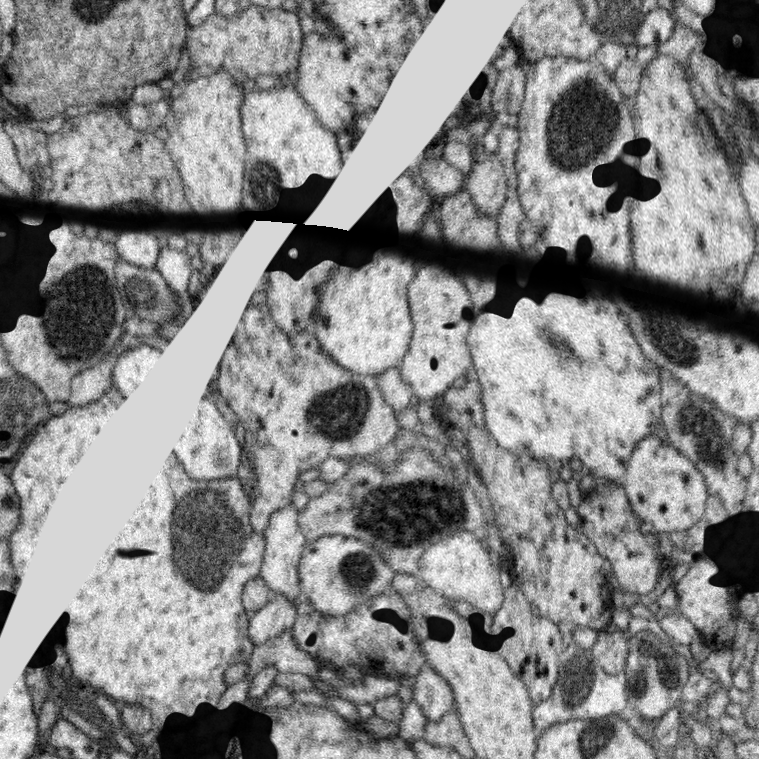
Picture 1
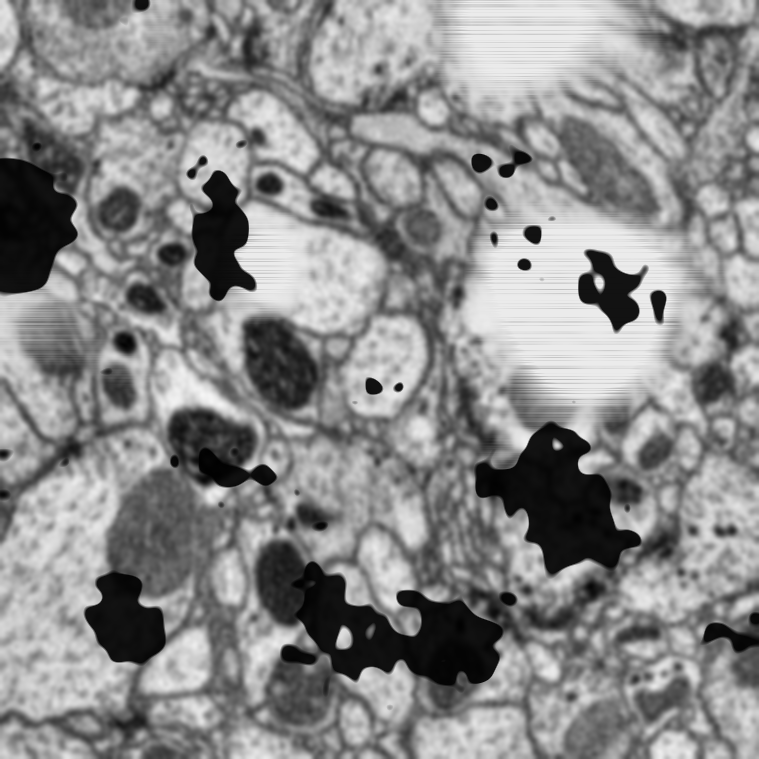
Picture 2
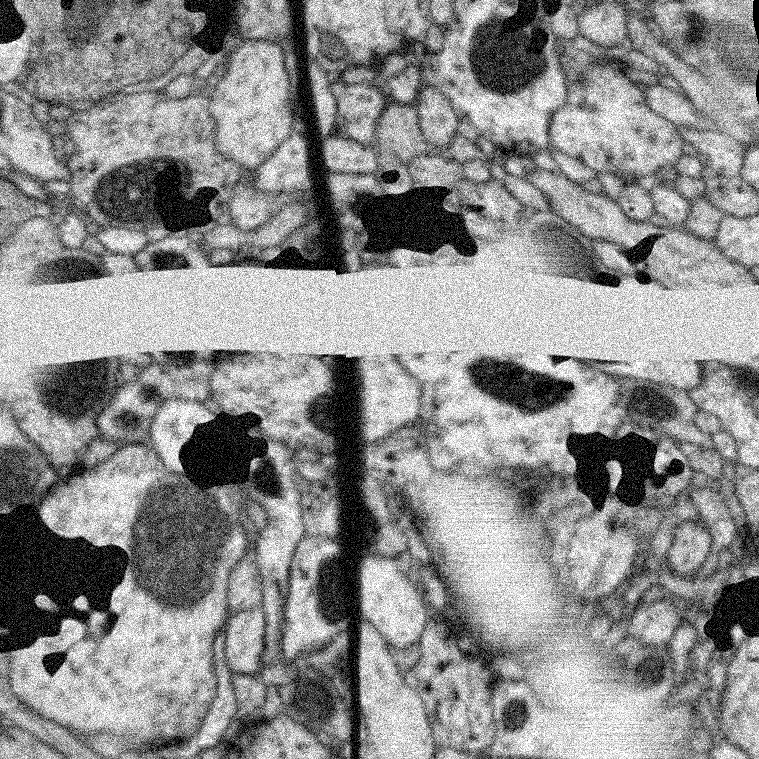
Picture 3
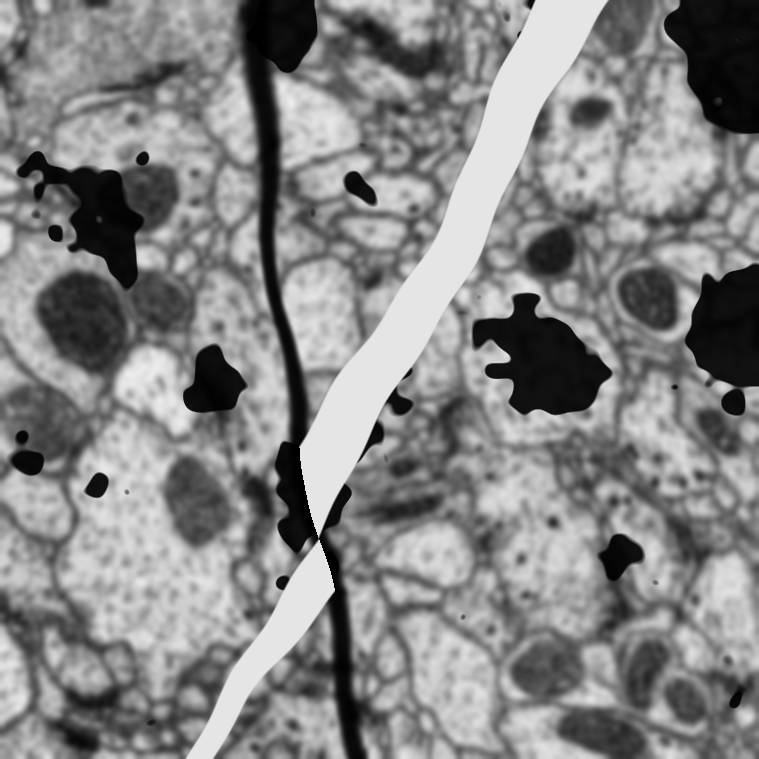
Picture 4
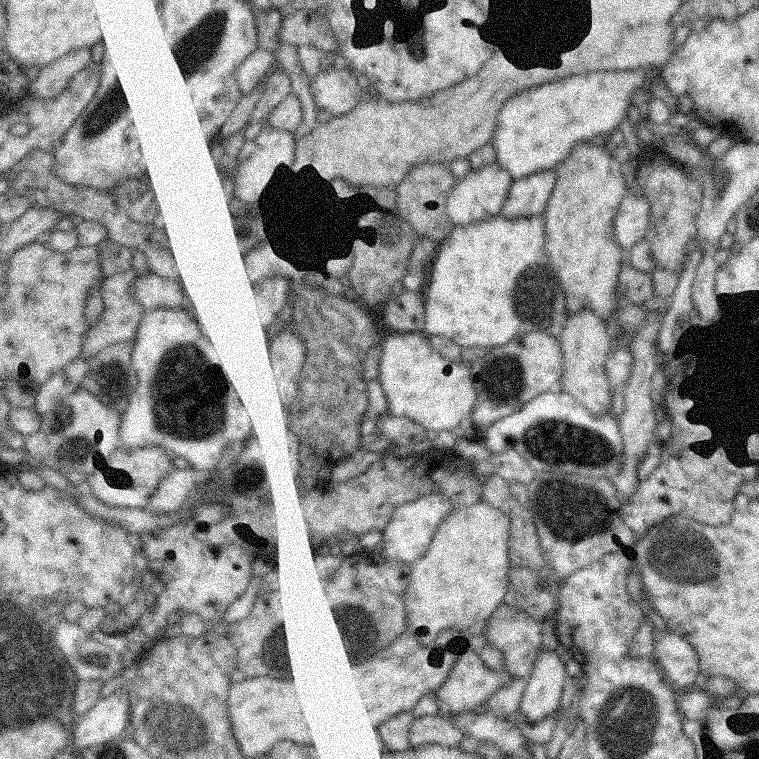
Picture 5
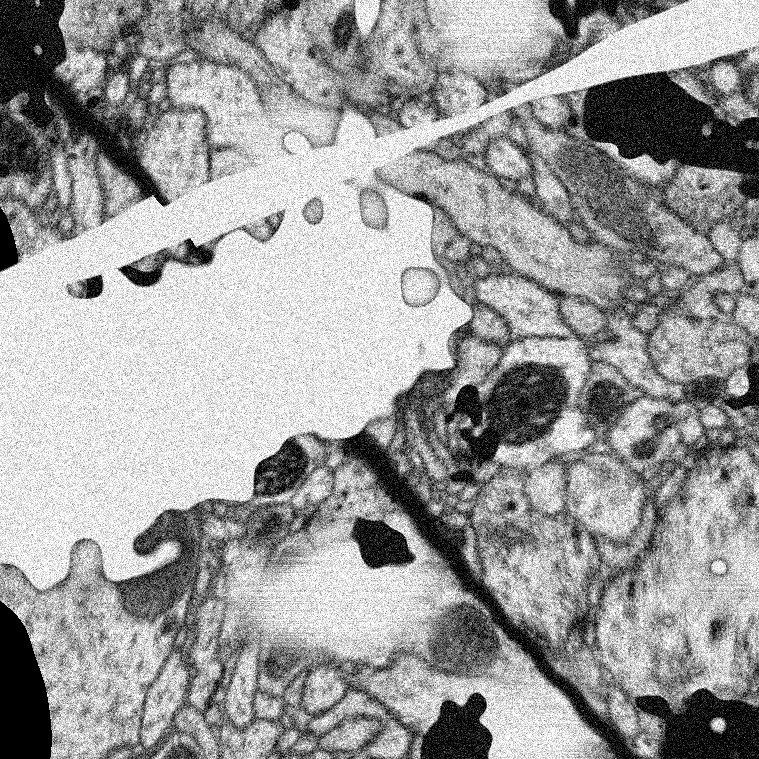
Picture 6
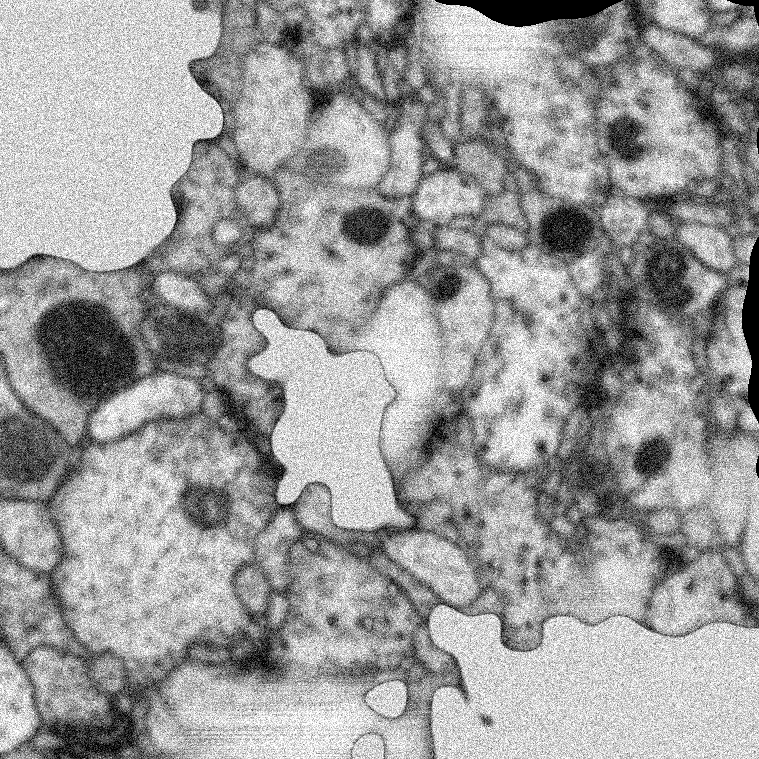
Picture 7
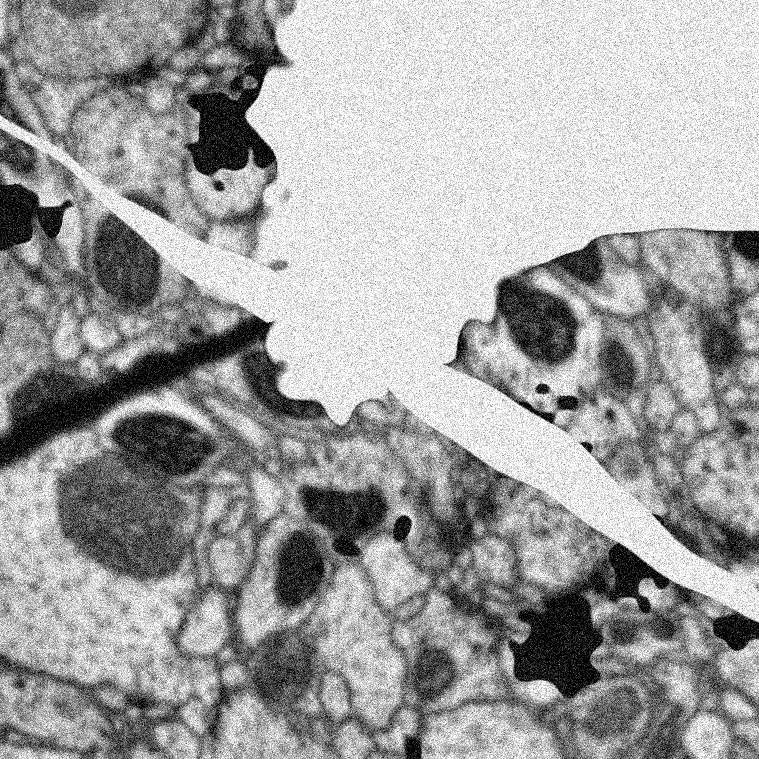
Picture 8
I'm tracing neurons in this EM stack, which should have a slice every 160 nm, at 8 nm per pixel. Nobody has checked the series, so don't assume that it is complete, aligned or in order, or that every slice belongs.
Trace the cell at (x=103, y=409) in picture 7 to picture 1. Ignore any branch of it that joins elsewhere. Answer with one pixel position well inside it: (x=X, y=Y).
(x=205, y=444)

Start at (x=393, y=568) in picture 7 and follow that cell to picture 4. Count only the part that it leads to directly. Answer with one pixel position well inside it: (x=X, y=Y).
(x=405, y=593)

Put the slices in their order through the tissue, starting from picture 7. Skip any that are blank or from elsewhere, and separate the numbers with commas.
7, 4, 1, 3, 8, 2, 6, 5

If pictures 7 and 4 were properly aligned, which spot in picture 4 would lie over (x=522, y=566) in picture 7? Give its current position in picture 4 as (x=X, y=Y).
(x=543, y=544)

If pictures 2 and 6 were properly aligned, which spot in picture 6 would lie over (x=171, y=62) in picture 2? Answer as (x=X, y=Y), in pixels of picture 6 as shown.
(x=137, y=30)

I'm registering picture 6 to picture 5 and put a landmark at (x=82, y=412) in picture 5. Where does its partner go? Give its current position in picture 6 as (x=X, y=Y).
(x=631, y=414)

